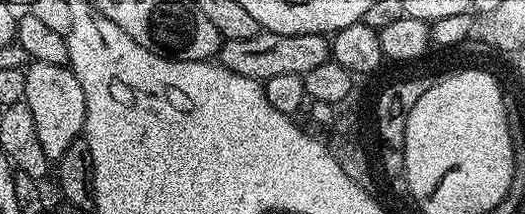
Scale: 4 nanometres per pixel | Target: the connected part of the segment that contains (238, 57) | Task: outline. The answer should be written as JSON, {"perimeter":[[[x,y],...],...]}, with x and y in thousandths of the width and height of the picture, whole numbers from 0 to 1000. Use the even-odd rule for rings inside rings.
{"perimeter":[[[503,136],[493,164],[476,173],[469,192],[425,187],[415,276],[430,322],[455,350],[472,350],[478,369],[501,379],[514,360],[531,360],[535,341],[577,355],[590,341],[590,322],[627,290],[629,201],[615,159],[598,145],[535,154]]]}

